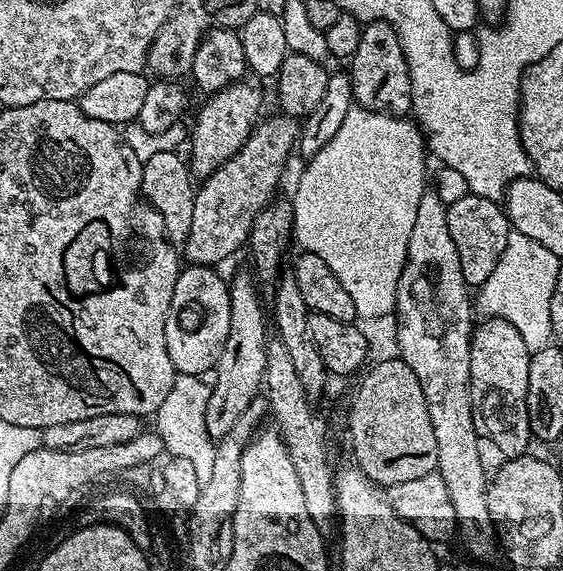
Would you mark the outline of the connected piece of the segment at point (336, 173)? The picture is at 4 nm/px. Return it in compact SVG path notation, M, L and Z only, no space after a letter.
M354 106L347 110L339 134L335 134L319 154L308 157L306 164L309 165L297 184L297 193L291 197L292 235L296 243L298 240L304 251L319 254L319 258L331 266L331 274L335 274L335 278L343 282L343 290L351 294L358 317L373 320L396 309L397 287L411 242L411 226L415 226L415 210L419 210L419 198L427 191L425 156L425 137L412 119Z

